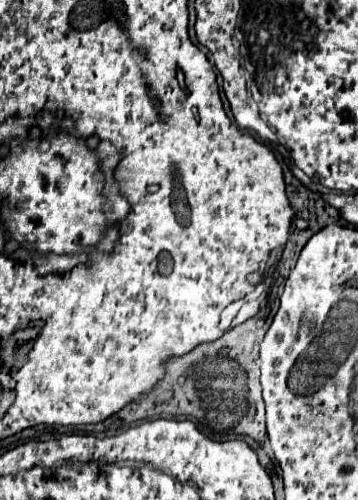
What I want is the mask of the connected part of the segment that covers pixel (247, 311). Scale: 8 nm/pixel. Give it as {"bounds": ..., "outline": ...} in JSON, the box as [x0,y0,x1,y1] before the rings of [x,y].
{"bounds":[232,301,258,325],"outline":[[[248,301],[248,303],[238,311],[238,315],[234,317],[232,325],[240,325],[240,323],[244,323],[244,321],[250,319],[250,317],[256,313],[256,309],[258,309],[258,301]]]}

